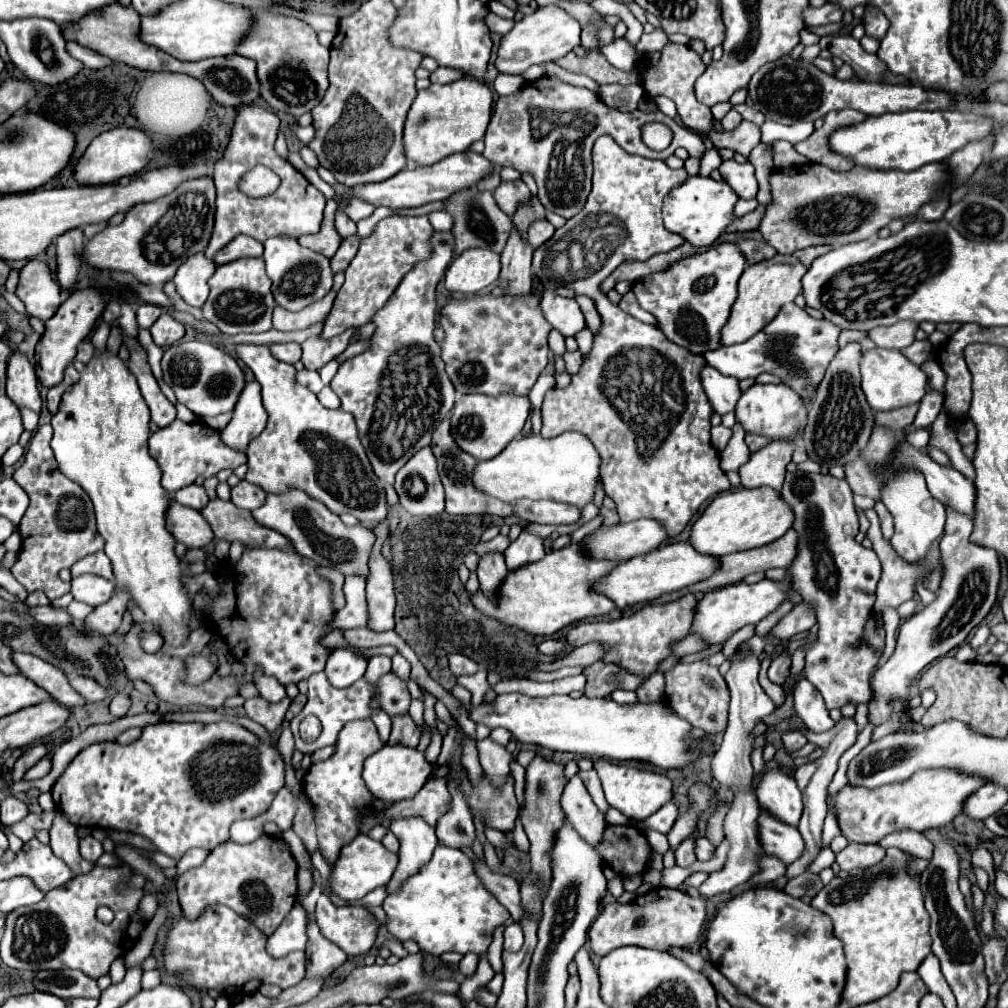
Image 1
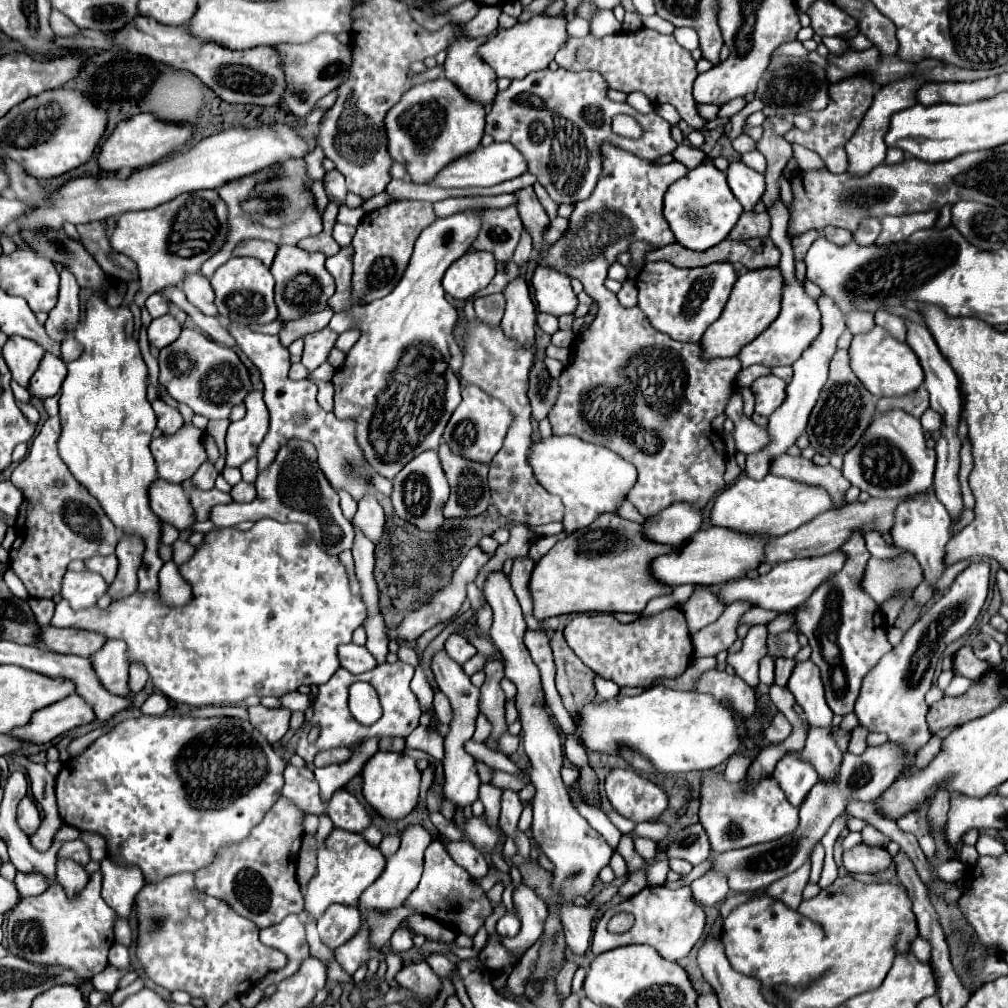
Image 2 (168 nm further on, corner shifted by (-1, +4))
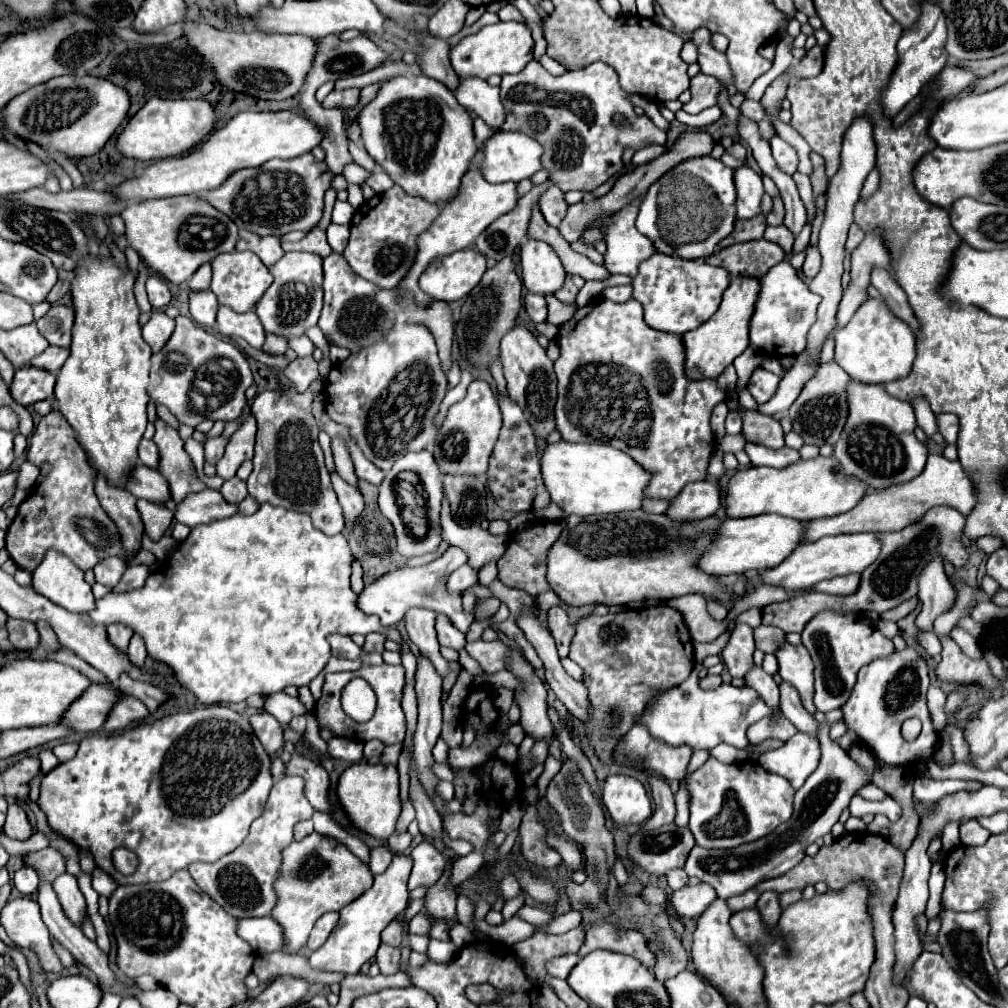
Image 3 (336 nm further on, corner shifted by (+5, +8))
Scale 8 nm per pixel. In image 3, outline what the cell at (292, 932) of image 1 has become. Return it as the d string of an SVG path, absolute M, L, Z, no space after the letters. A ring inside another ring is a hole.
M274 917L238 919L238 933L256 951L282 951L284 933Z

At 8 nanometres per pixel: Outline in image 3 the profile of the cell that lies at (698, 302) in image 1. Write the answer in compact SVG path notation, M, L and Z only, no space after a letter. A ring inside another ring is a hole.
M654 253L642 261L638 275L632 279L634 299L644 307L644 321L652 329L676 335L684 335L708 321L716 313L728 283L730 275L724 267L666 257L664 253Z

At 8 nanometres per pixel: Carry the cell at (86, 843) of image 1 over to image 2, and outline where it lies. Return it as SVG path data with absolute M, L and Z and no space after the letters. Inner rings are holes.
M80 839L64 843L64 845L58 849L58 855L56 855L56 857L58 857L58 859L72 859L72 861L76 861L76 863L80 863L80 865L86 865L86 863L90 861L88 849L86 849L86 845L84 845Z

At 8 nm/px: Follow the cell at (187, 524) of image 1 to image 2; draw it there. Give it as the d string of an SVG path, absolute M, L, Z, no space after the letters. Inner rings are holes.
M156 479L148 489L148 499L154 515L174 525L176 529L190 529L190 525L196 521L194 509L190 509L190 501L184 489L176 483Z

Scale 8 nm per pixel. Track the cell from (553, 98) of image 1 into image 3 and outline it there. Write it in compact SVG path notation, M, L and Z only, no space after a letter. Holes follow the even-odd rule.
M530 61L520 73L516 73L516 75L504 75L504 77L502 77L502 83L500 83L500 99L502 99L504 111L506 111L504 129L500 129L500 131L520 131L520 133L524 133L524 135L528 135L528 137L540 141L540 145L544 145L542 169L546 169L546 171L548 171L548 179L550 179L554 185L558 185L560 189L564 189L564 191L588 191L588 193L594 191L598 185L602 185L604 181L608 181L608 179L622 167L622 153L624 153L626 147L638 151L638 149L644 149L644 147L648 147L648 145L666 145L666 133L660 131L660 129L650 121L650 117L644 117L644 115L636 115L636 113L634 113L632 103L626 99L626 91L622 91L620 85L618 85L618 75L616 75L616 71L614 71L612 67L608 67L606 63L592 63L592 65L588 65L588 67L580 69L580 71L566 71L564 75L554 77L554 75L550 75L538 61ZM614 113L626 115L628 121L630 121L630 127L624 127L624 129L614 127L614 125L612 125L612 115L614 115Z

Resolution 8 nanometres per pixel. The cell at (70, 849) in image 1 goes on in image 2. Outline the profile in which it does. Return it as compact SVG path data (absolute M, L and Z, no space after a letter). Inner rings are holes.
M58 861L58 883L64 887L66 895L72 899L74 895L78 895L86 883L88 883L88 875L84 871L82 865L74 865L74 861Z

